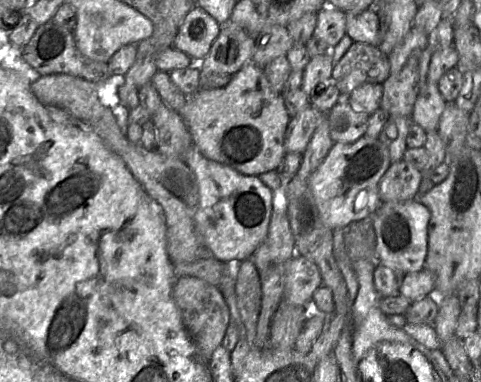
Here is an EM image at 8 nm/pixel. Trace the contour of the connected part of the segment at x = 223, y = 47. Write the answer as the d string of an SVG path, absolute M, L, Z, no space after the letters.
M229 20L223 24L220 24L219 36L213 42L208 55L201 62L198 62L197 65L199 66L200 70L205 73L228 73L232 75L231 81L224 87L201 88L195 93L188 95L185 104L182 106L181 109L178 110L178 112L187 125L187 128L192 137L193 144L200 150L200 152L206 158L224 165L228 165L244 175L259 176L264 172L270 170L277 170L282 165L284 158L287 154L285 151L284 142L285 134L290 122L290 114L288 113L288 109L282 93L277 92L271 86L270 82L266 77L265 69L261 68L253 61L252 57L254 55L255 45L256 39L236 23Z

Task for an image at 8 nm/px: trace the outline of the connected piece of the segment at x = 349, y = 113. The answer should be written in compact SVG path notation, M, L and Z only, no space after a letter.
M342 97L327 113L330 136L334 142L353 143L366 134L371 115L353 109Z

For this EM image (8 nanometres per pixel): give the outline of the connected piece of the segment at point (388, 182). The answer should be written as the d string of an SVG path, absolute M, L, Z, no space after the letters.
M405 159L394 162L379 183L381 201L414 199L422 182L421 171Z

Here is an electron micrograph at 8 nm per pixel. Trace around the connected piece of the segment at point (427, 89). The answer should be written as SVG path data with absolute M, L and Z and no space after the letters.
M427 79L425 86L419 89L412 114L413 122L425 131L438 131L440 118L447 103L438 89L438 84Z

